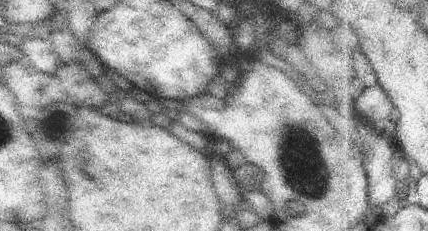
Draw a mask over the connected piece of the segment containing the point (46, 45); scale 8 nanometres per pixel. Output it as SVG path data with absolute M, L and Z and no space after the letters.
M27 37L25 42L17 44L31 64L47 74L55 74L62 65L59 55L55 52L51 40L46 38Z

